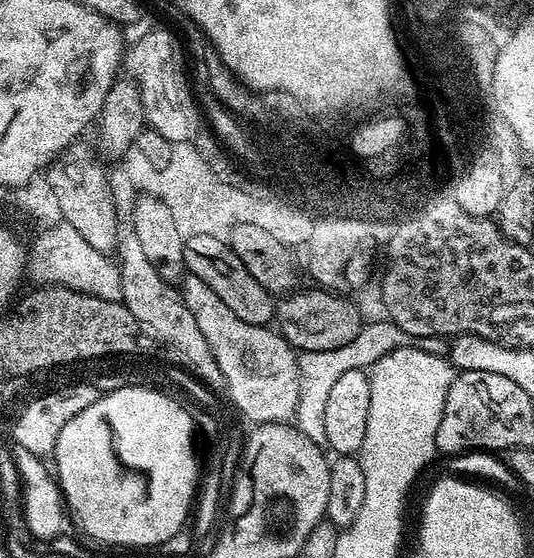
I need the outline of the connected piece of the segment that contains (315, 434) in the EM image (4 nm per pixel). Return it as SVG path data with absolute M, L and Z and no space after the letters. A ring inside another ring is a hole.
M382 320L382 322L366 321L361 327L359 336L355 340L343 344L343 348L327 348L327 352L311 352L302 350L297 355L297 367L299 368L299 404L295 415L295 425L298 430L307 436L316 446L328 447L327 428L323 425L323 412L321 409L327 404L327 395L331 387L343 376L343 372L352 370L365 370L371 368L387 352L395 352L395 348L407 348L408 346L419 348L423 352L431 352L442 356L448 355L451 345L450 339L446 336L415 336L411 337L399 324Z

